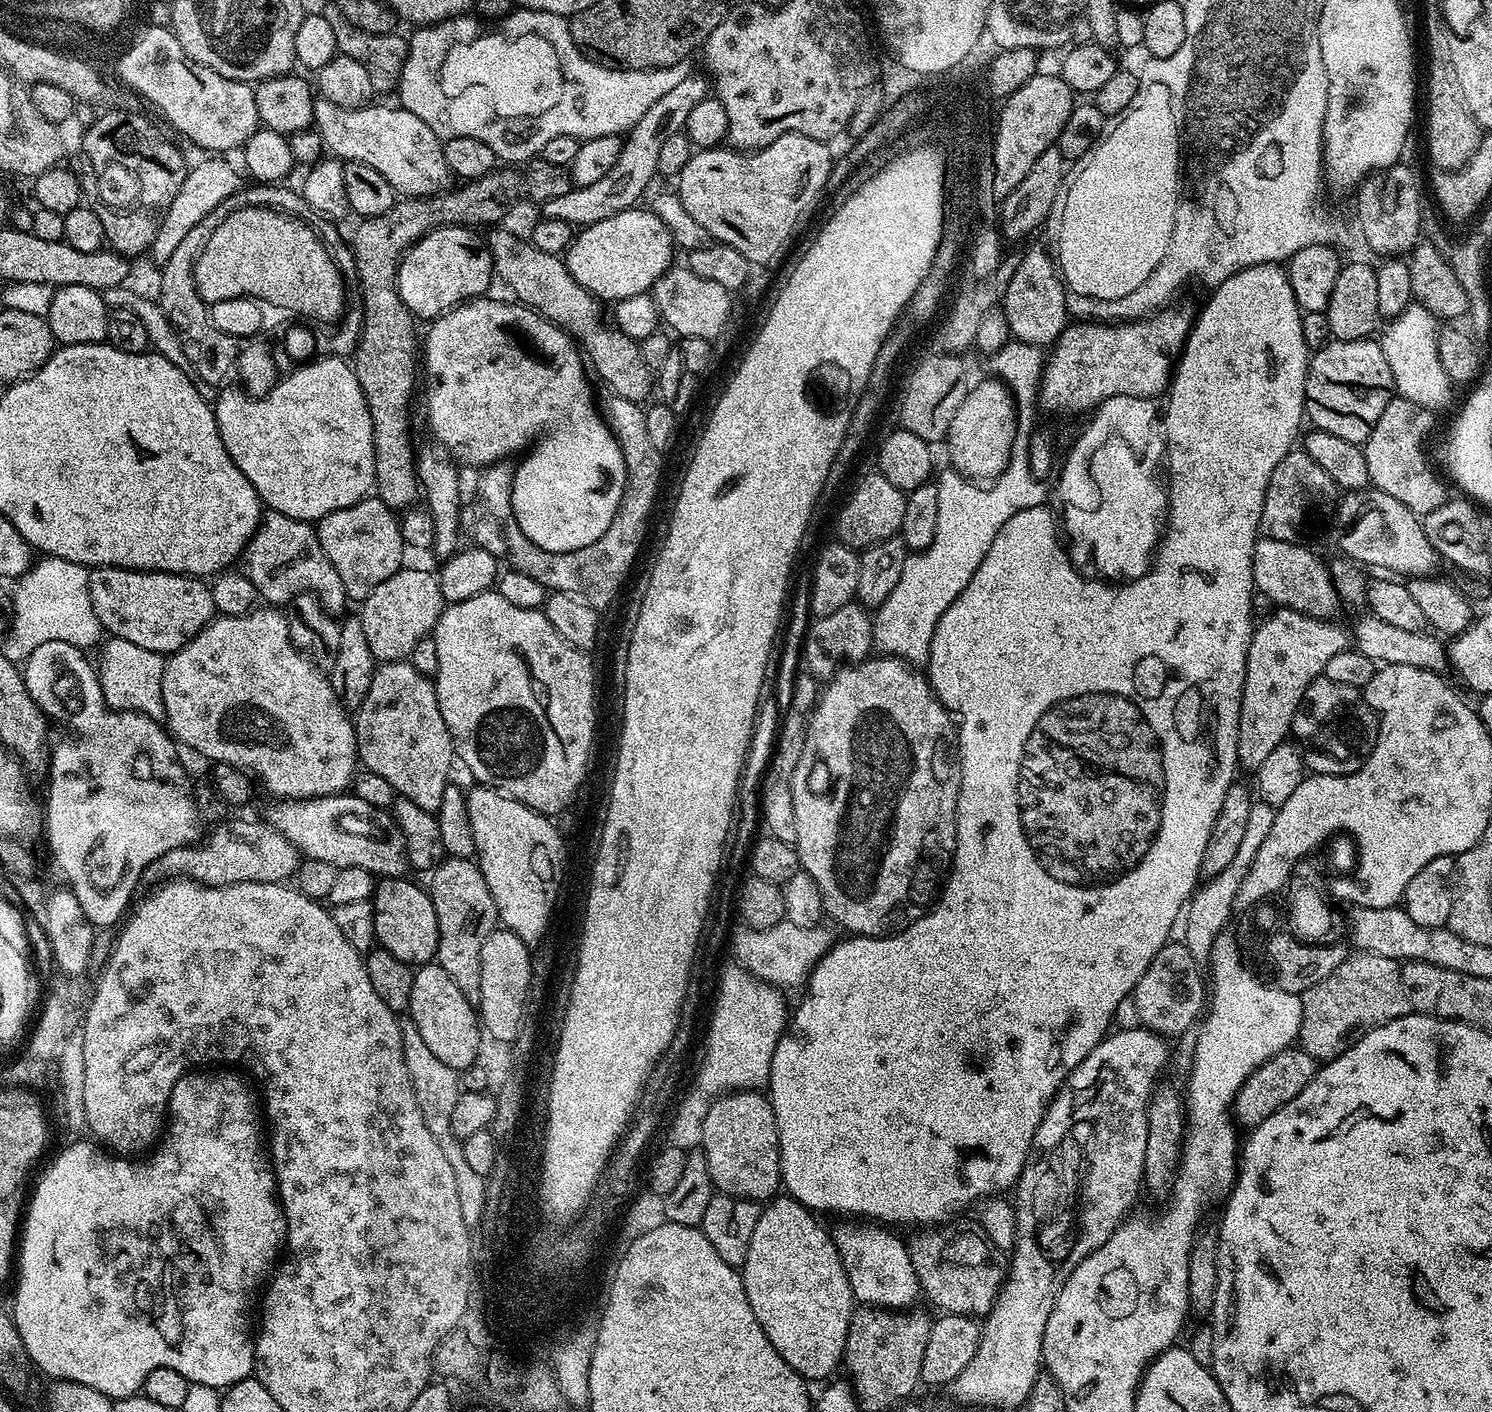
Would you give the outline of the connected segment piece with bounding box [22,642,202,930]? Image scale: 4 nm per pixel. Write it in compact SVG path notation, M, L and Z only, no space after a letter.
M42 642L42 646L38 646L38 650L31 652L28 659L23 661L22 675L30 698L34 698L40 711L48 717L49 721L56 723L57 720L58 723L65 724L76 735L62 737L57 742L56 749L53 752L51 749L52 765L48 768L48 805L45 803L42 808L42 828L46 836L48 832L48 848L52 851L52 856L56 859L61 874L68 879L67 887L78 898L78 906L82 906L82 914L86 914L87 920L92 923L93 927L106 930L104 928L116 922L118 924L129 909L130 898L137 882L139 884L143 877L144 868L152 860L159 858L162 850L195 845L201 839L202 821L196 812L196 803L192 800L192 789L190 781L186 778L186 770L182 770L178 762L177 741L170 735L169 729L159 719L148 717L144 713L119 712L109 708L103 698L97 665L93 662L91 664L84 656L87 656L85 649L70 646L70 642Z

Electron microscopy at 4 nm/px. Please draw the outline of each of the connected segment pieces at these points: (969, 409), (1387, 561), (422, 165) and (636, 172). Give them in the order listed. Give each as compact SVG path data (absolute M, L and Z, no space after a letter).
M987 378L969 389L946 437L951 467L972 480L993 480L1008 468L1016 440L1016 401L1004 383Z
M1371 486L1358 492L1344 492L1334 512L1334 528L1336 524L1344 551L1341 553L1369 569L1385 568L1385 573L1400 578L1431 576L1437 571L1438 555L1427 540L1421 521L1398 498L1390 498L1390 494Z
M323 98L317 99L312 122L325 149L341 161L374 166L374 170L378 170L378 174L382 174L382 178L386 178L386 182L390 182L390 186L401 197L427 198L441 195L449 187L447 184L453 183L454 177L450 166L446 166L446 154L440 137L434 134L434 130L430 130L430 126L426 126L426 122L422 122L422 118L418 118L418 114L399 106L391 108L388 104L376 103L369 103L362 108L347 108Z
M690 74L674 90L669 90L663 98L658 98L642 118L623 137L618 154L618 162L606 170L603 178L585 188L573 186L562 198L550 198L542 205L542 212L549 220L561 220L573 226L587 226L594 222L602 222L606 218L614 218L614 214L624 212L627 208L635 208L641 203L644 191L652 179L657 179L658 154L670 134L684 132L686 118L690 118L690 110L698 106L698 102L709 99L710 84L703 75Z

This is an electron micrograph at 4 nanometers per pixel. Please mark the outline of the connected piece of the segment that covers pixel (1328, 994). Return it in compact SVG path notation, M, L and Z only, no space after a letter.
M1359 950L1349 954L1334 974L1322 978L1322 982L1300 996L1307 1020L1300 1027L1298 1047L1317 1062L1327 1062L1350 1050L1370 1030L1411 1013L1412 1003L1408 1001L1400 970L1397 961L1382 958L1382 954Z

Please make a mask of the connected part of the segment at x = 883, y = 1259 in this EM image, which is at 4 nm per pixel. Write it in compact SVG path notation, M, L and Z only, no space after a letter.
M868 1222L840 1223L844 1224L834 1228L832 1241L846 1270L853 1301L870 1308L911 1309L915 1305L912 1303L916 1299L919 1301L922 1293L914 1262L910 1262L907 1243L884 1226L873 1226Z

